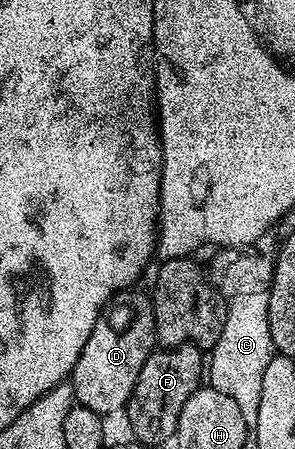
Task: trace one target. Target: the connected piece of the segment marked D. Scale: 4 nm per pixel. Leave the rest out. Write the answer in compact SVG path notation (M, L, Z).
M148 295L137 296L133 300L133 317L122 332L112 332L109 328L98 326L94 328L91 338L87 338L83 354L79 354L79 362L75 362L73 367L71 383L74 401L87 406L87 410L102 414L124 408L135 390L135 382L139 382L143 362L147 362L157 347L153 301Z

